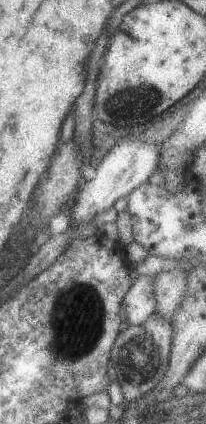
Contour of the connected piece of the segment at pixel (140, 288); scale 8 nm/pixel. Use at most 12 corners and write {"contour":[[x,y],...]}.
{"contour":[[149,275],[138,276],[122,302],[128,325],[140,325],[154,312]]}

